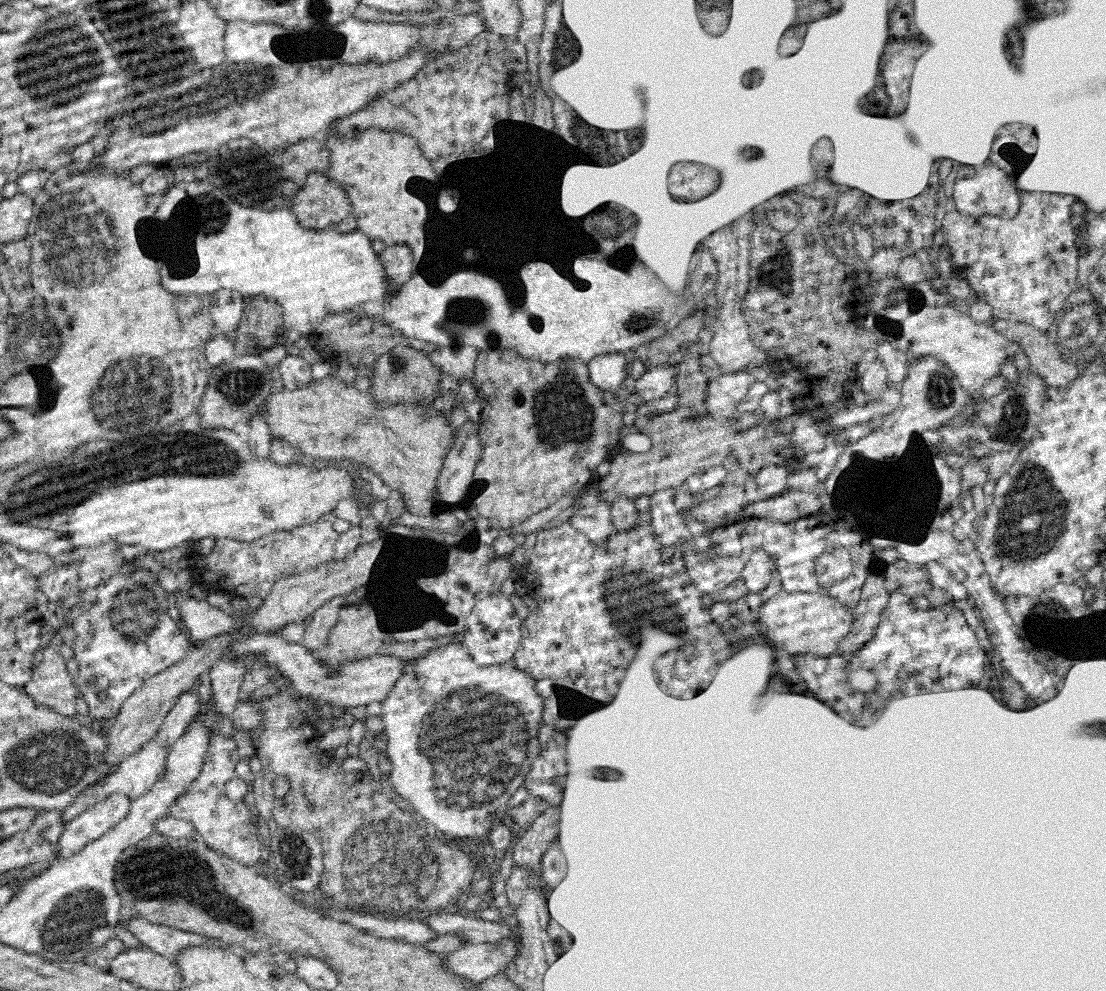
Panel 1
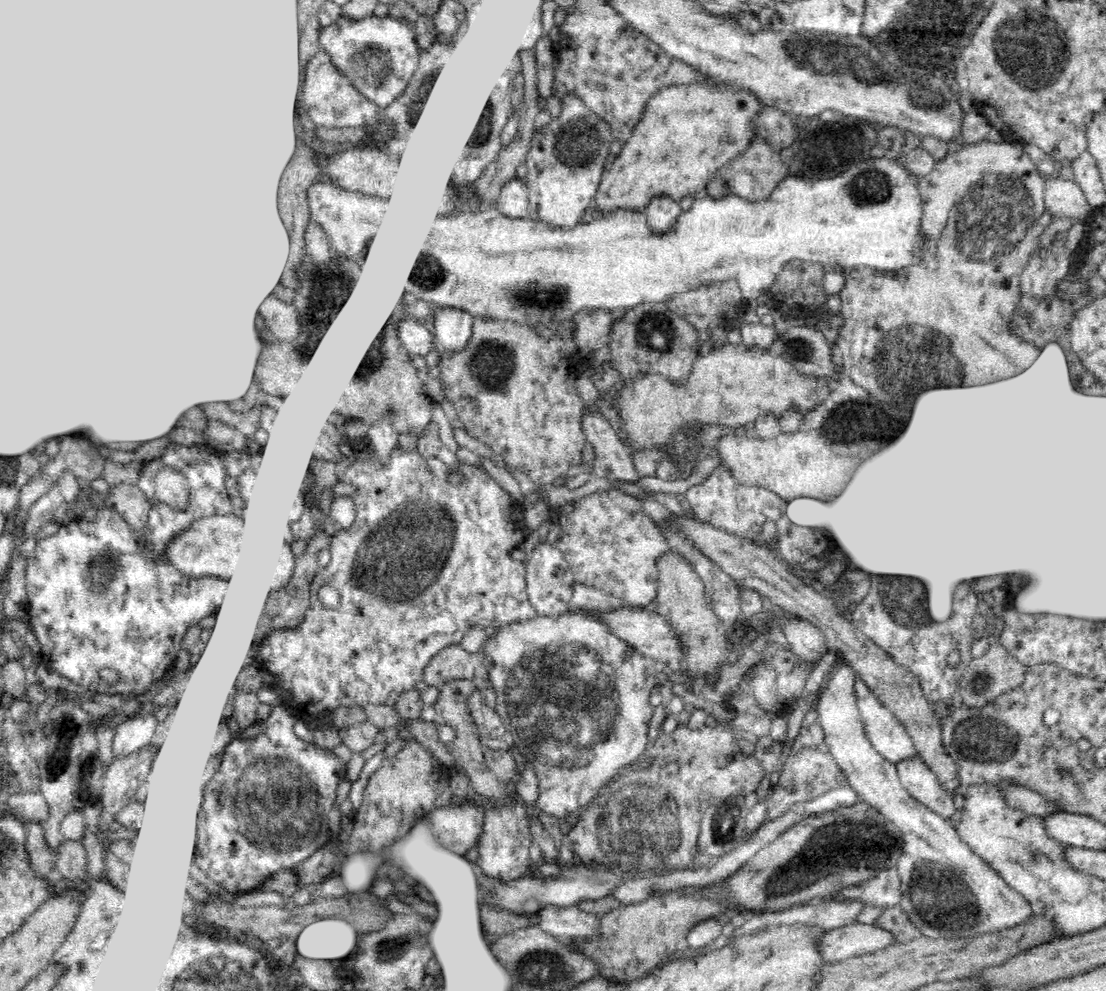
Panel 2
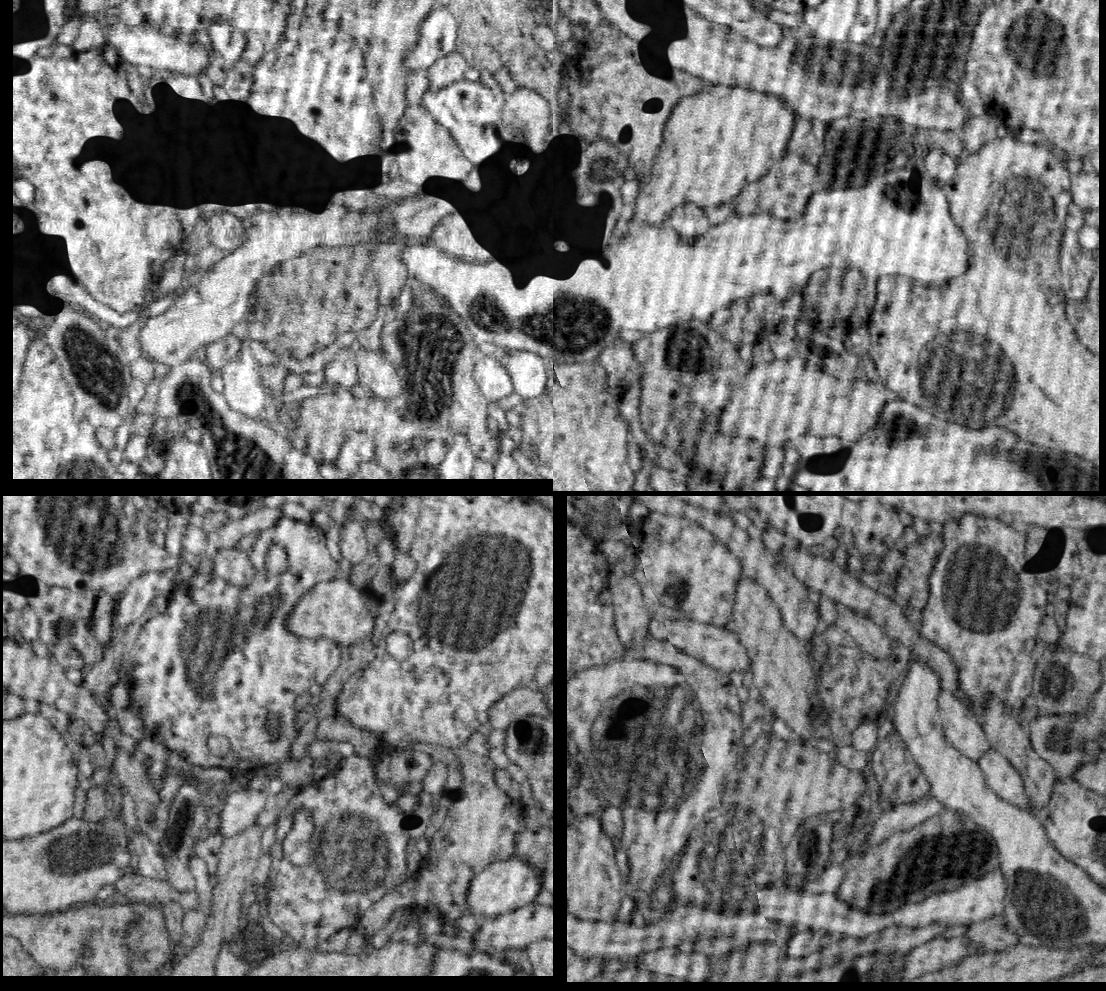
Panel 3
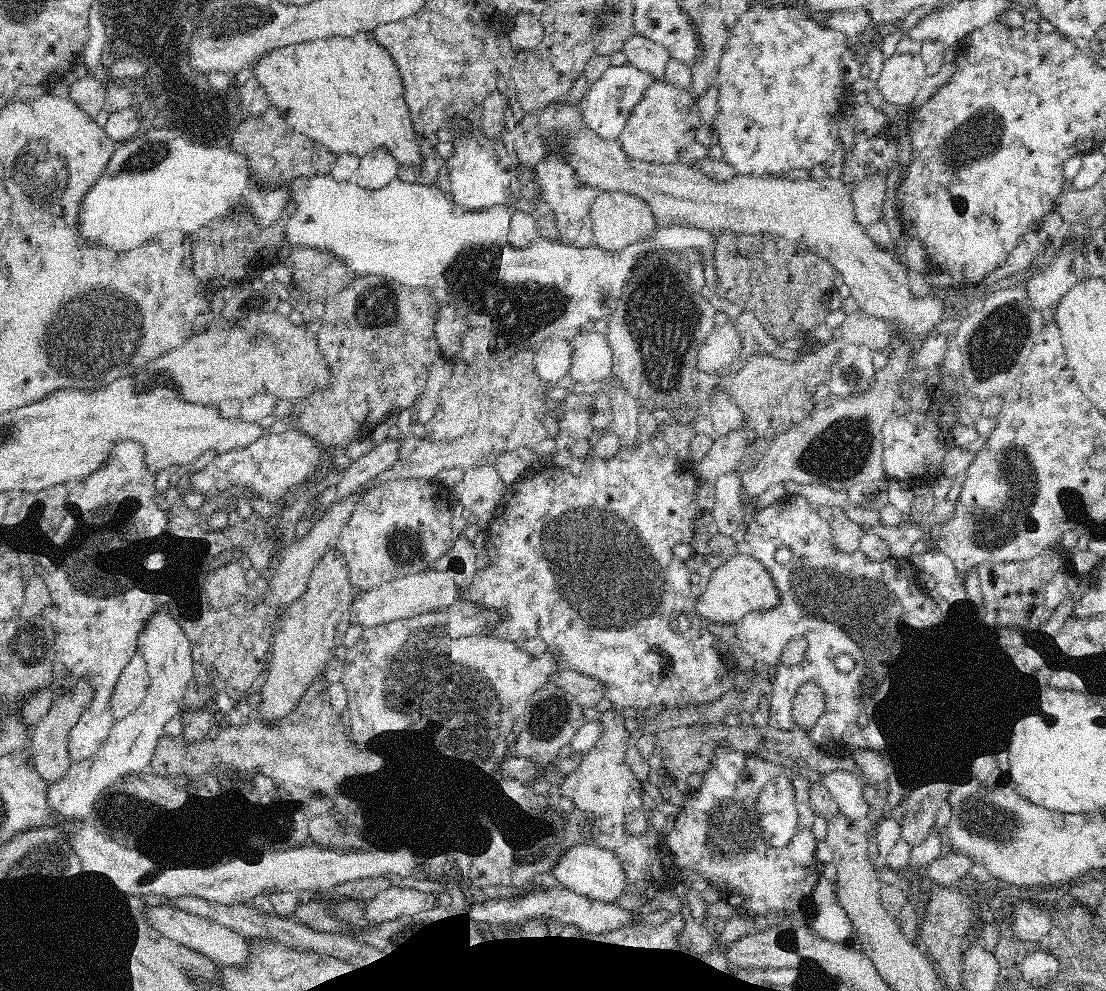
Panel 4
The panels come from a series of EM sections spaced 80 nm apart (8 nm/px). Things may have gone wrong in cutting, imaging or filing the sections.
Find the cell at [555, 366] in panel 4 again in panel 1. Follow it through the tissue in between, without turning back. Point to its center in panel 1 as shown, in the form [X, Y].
[606, 372]

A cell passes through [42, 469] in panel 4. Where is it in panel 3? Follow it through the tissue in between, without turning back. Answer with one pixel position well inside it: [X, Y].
[914, 469]

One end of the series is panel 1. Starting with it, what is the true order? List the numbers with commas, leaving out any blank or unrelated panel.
1, 2, 3, 4

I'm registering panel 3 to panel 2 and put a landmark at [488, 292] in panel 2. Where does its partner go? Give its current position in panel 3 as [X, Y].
[551, 332]

